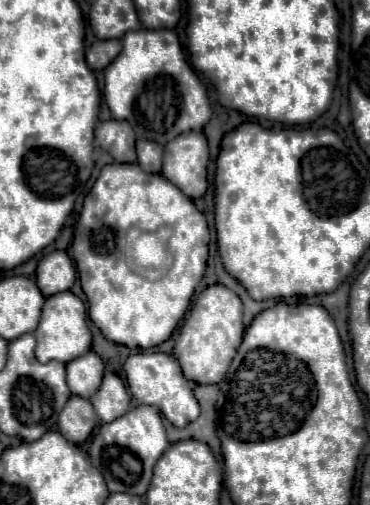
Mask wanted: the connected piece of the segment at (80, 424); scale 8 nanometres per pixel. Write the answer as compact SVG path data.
M72 395L58 415L58 429L66 439L70 439L70 443L80 445L92 433L96 421L98 417L92 403L88 399Z

